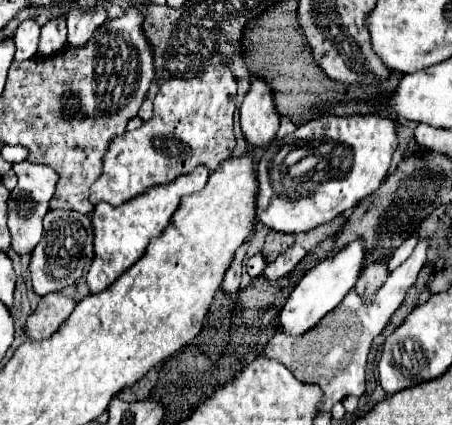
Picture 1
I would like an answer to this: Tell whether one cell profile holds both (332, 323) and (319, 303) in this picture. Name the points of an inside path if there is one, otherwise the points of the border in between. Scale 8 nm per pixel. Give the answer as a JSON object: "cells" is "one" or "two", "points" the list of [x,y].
{"cells":"two","points":[[293,335],[304,334],[304,331],[316,326],[321,321],[321,318],[324,318],[331,310],[340,306],[349,290],[354,289]]}

